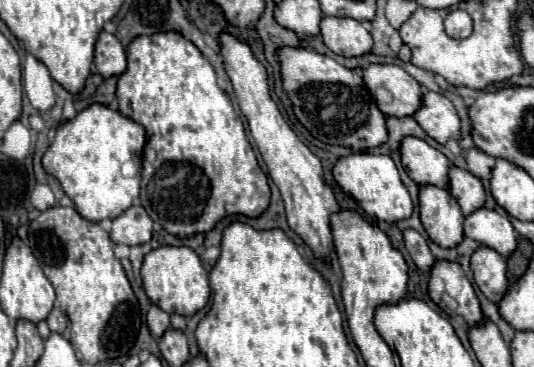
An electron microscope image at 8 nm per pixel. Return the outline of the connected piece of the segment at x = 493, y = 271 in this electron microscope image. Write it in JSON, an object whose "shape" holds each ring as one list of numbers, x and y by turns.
{"shape":[[480,246,470,260,470,268,474,272,474,280,480,292,492,300,500,302,506,294,508,280,506,280,506,258,488,246]]}

